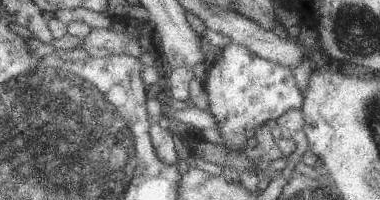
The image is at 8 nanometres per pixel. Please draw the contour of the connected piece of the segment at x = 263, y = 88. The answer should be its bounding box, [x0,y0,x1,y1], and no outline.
[203,41,304,151]

